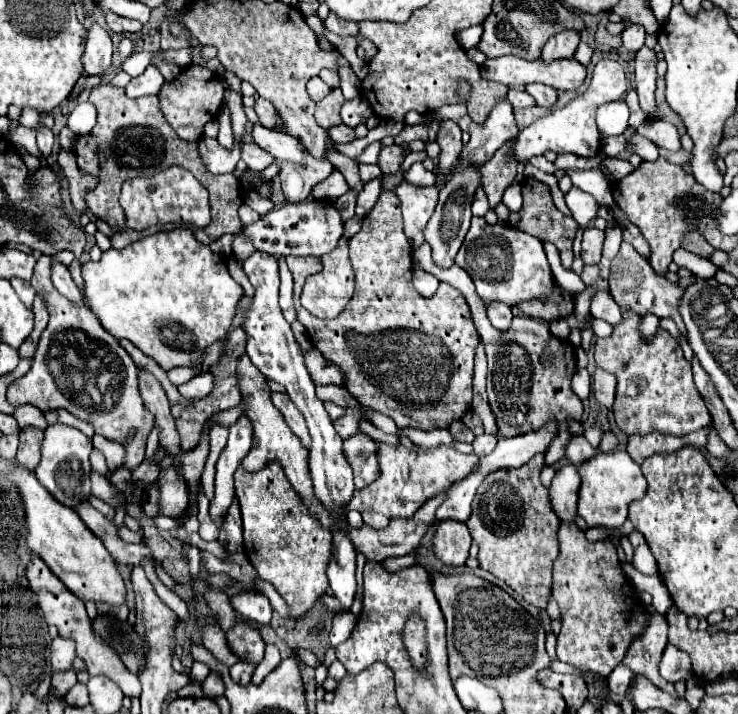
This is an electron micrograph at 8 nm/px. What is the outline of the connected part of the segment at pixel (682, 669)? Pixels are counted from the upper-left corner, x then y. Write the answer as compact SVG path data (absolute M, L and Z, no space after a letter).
M671 643L663 651L663 659L659 663L659 671L661 671L661 677L671 681L671 683L687 680L693 675L689 655L685 651L677 649Z

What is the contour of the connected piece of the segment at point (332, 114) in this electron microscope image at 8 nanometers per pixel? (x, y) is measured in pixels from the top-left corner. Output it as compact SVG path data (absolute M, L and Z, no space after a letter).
M331 89L331 93L321 99L317 103L317 109L315 109L315 119L317 123L323 127L323 129L329 129L333 125L339 125L341 123L341 117L339 117L339 111L341 111L341 105L345 103L345 97L341 93L341 89Z

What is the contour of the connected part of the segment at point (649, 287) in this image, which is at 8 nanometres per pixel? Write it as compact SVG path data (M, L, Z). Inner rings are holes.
M621 243L621 249L617 253L617 257L611 263L611 275L609 275L609 293L613 295L615 303L619 305L621 311L625 309L633 309L633 313L637 315L645 315L645 313L653 313L659 317L671 317L677 323L677 329L683 337L687 337L687 329L685 323L681 319L679 313L679 303L681 303L681 295L685 293L683 287L667 281L665 277L657 275L651 265L647 263L647 259L643 259L629 243Z

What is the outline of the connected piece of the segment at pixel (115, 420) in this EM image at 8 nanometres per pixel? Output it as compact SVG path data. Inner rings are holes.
M43 255L29 281L35 293L45 299L49 323L37 343L31 369L9 385L7 401L15 407L29 403L43 413L51 409L67 409L71 415L91 423L95 433L121 441L127 451L125 467L135 469L145 458L147 438L155 421L141 401L137 389L137 367L119 341L101 327L99 319L83 303L70 302L59 294L51 281L49 265L49 255ZM131 427L137 429L137 435L133 441L125 443L123 439Z

